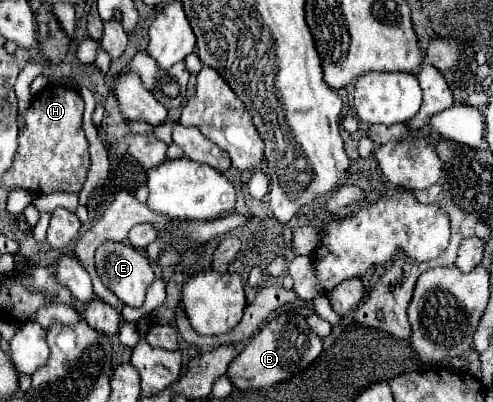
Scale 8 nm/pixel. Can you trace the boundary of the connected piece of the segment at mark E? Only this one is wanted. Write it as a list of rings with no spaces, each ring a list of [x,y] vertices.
[[[109,240],[103,246],[99,246],[97,252],[95,252],[95,266],[97,266],[101,282],[123,304],[133,306],[133,308],[139,308],[143,304],[145,292],[147,292],[149,284],[155,280],[155,274],[153,274],[153,268],[151,268],[149,260],[139,250],[135,250],[131,244],[127,244],[127,242],[111,242]]]

